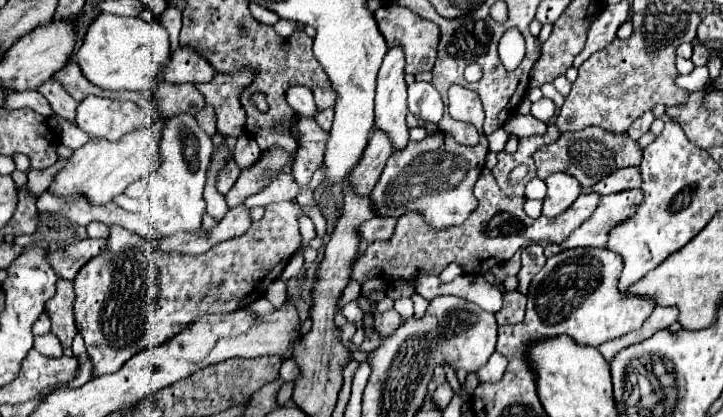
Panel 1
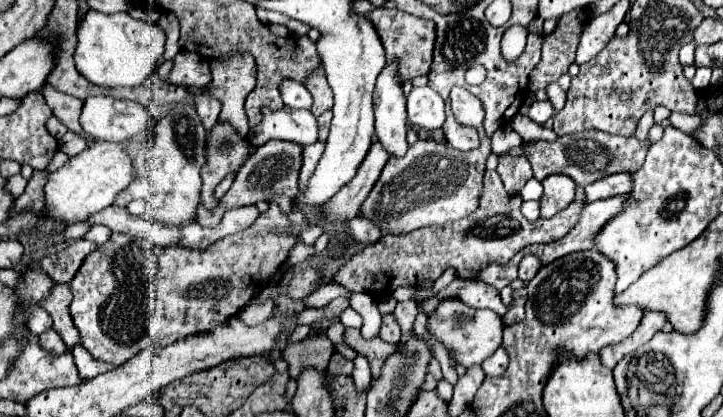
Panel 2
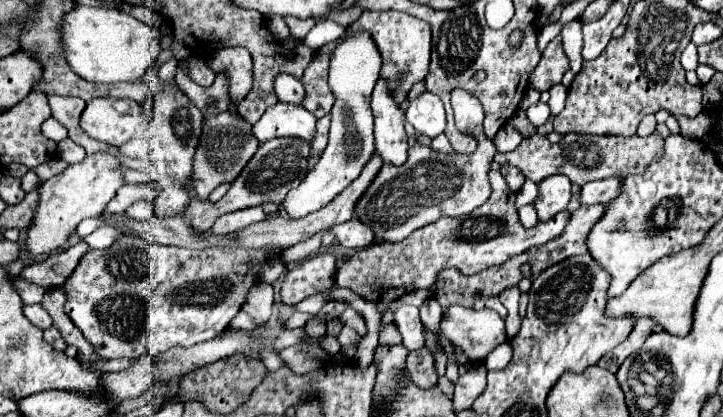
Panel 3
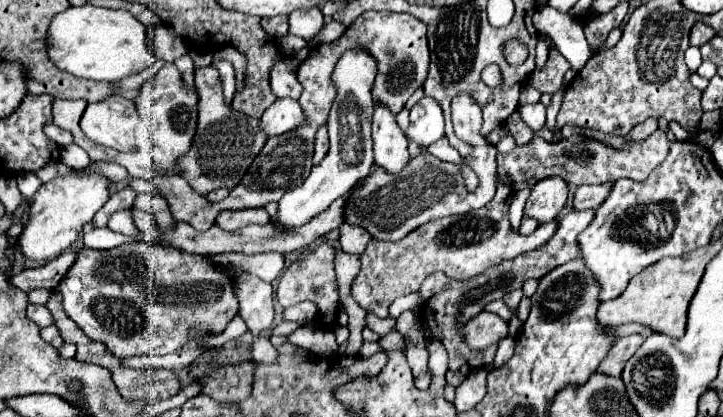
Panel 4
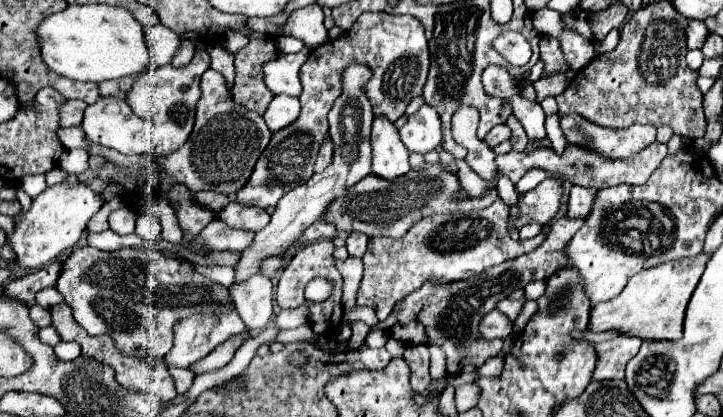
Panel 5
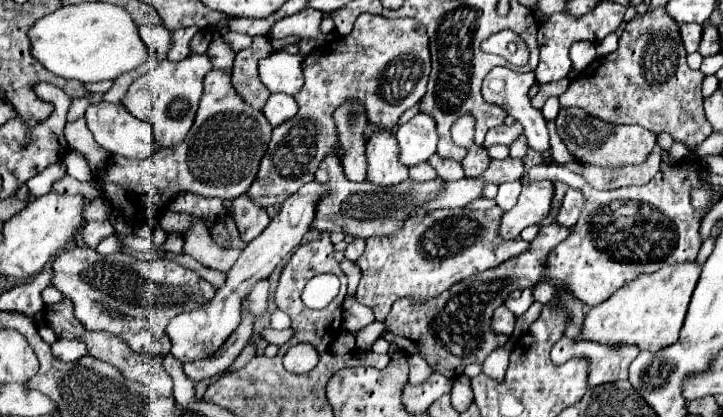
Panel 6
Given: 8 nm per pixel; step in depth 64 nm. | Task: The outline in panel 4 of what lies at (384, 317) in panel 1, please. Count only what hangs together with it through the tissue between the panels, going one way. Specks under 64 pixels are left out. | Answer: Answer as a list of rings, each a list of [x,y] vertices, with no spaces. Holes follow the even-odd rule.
[[[392,330],[380,338],[380,348],[382,350],[404,350],[404,340],[396,330]]]

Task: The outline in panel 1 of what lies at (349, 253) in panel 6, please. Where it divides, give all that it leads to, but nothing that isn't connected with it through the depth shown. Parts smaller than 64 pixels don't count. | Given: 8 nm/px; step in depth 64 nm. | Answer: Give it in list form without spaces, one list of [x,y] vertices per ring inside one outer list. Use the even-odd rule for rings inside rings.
[[[376,216],[376,218],[368,220],[366,224],[362,224],[362,228],[360,228],[362,230],[362,238],[366,242],[384,240],[384,238],[392,236],[392,232],[396,228],[396,222],[398,222],[398,218],[380,218],[380,216]]]

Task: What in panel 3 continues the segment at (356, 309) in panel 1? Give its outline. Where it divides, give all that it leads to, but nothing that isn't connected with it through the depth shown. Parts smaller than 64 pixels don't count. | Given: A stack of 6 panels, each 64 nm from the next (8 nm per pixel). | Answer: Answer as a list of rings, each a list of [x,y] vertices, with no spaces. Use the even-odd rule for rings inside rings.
[[[346,308],[346,310],[340,314],[340,322],[342,322],[344,326],[354,328],[358,334],[362,334],[362,336],[364,336],[364,330],[366,330],[364,320],[362,320],[362,316],[360,316],[358,312],[354,312],[352,308]]]

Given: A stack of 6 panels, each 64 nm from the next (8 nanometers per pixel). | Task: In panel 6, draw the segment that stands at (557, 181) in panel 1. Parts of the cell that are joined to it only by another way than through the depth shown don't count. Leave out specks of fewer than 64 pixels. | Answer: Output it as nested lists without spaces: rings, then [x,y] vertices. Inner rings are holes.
[[[550,180],[522,186],[518,204],[512,210],[504,212],[502,216],[500,234],[504,238],[518,238],[518,234],[526,226],[540,224],[550,214],[552,198],[554,198],[554,184]]]

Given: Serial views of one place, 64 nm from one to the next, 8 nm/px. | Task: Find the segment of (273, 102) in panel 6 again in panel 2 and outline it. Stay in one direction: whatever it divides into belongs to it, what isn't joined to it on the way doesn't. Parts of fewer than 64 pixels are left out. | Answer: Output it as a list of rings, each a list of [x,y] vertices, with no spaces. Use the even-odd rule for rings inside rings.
[[[268,107],[262,108],[263,120],[260,126],[250,130],[250,142],[254,146],[262,146],[272,138],[290,140],[296,144],[312,144],[318,140],[318,126],[316,118],[308,110],[282,110],[272,111]]]

